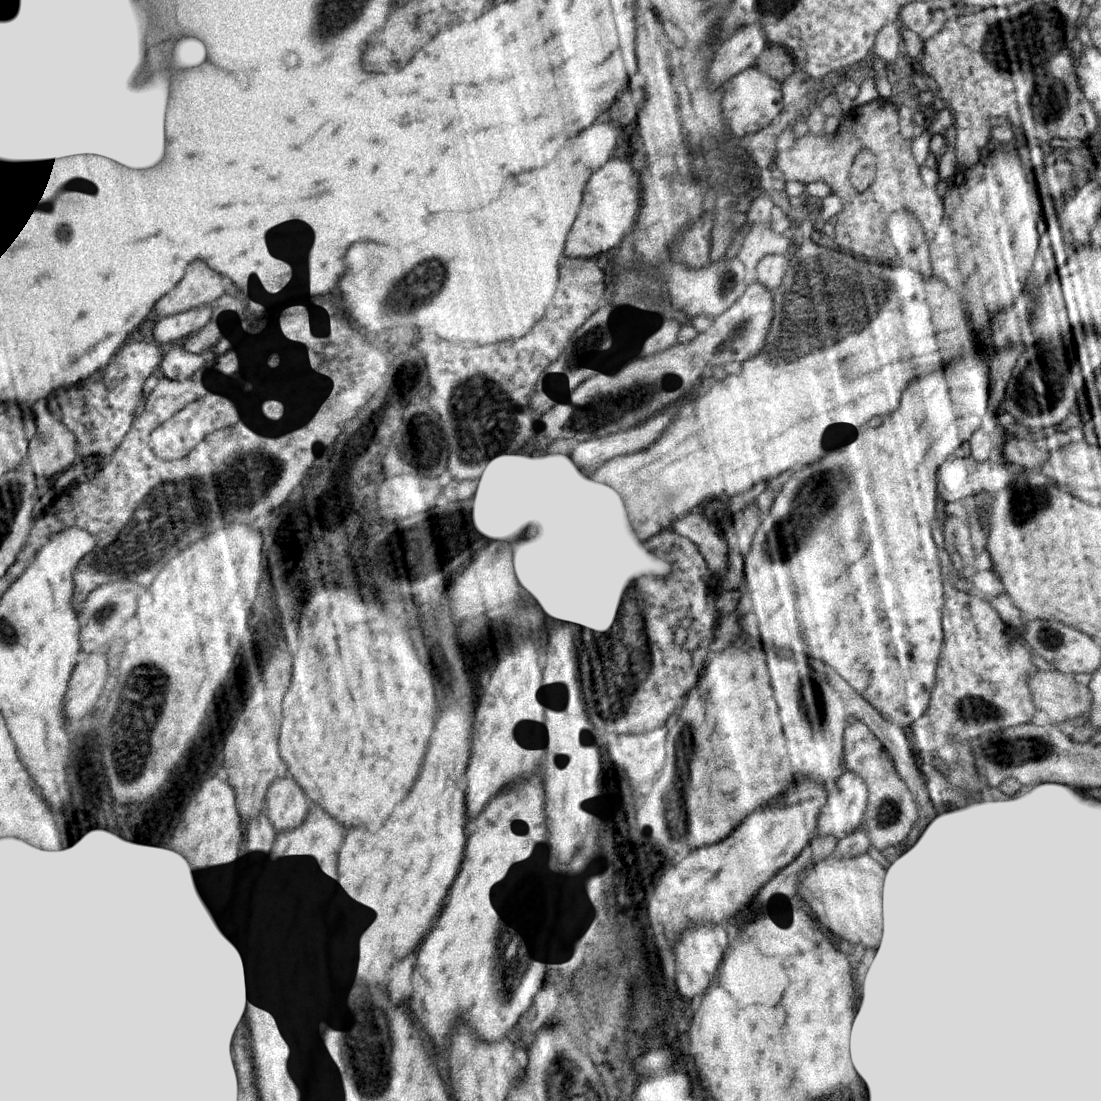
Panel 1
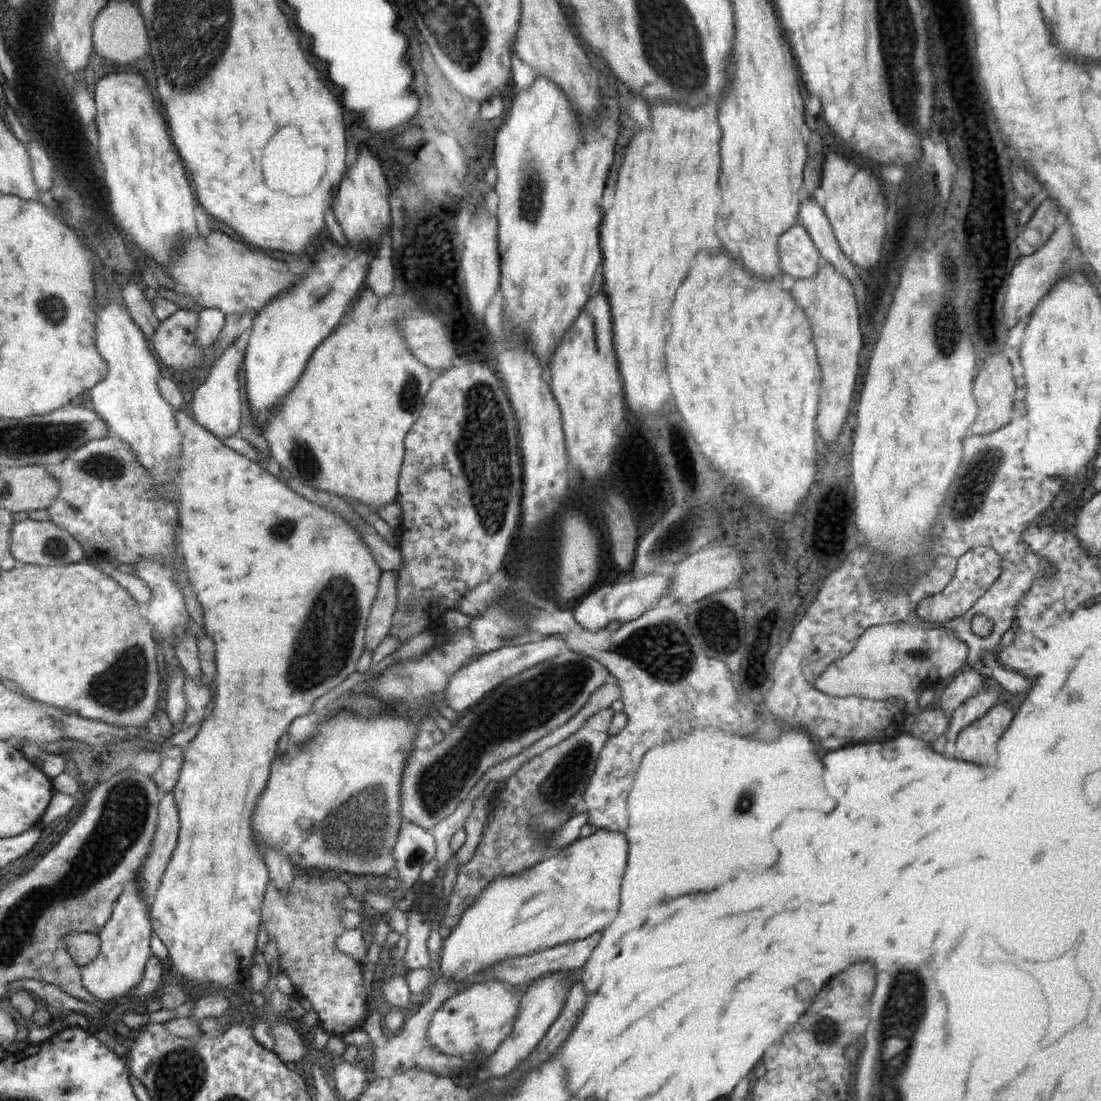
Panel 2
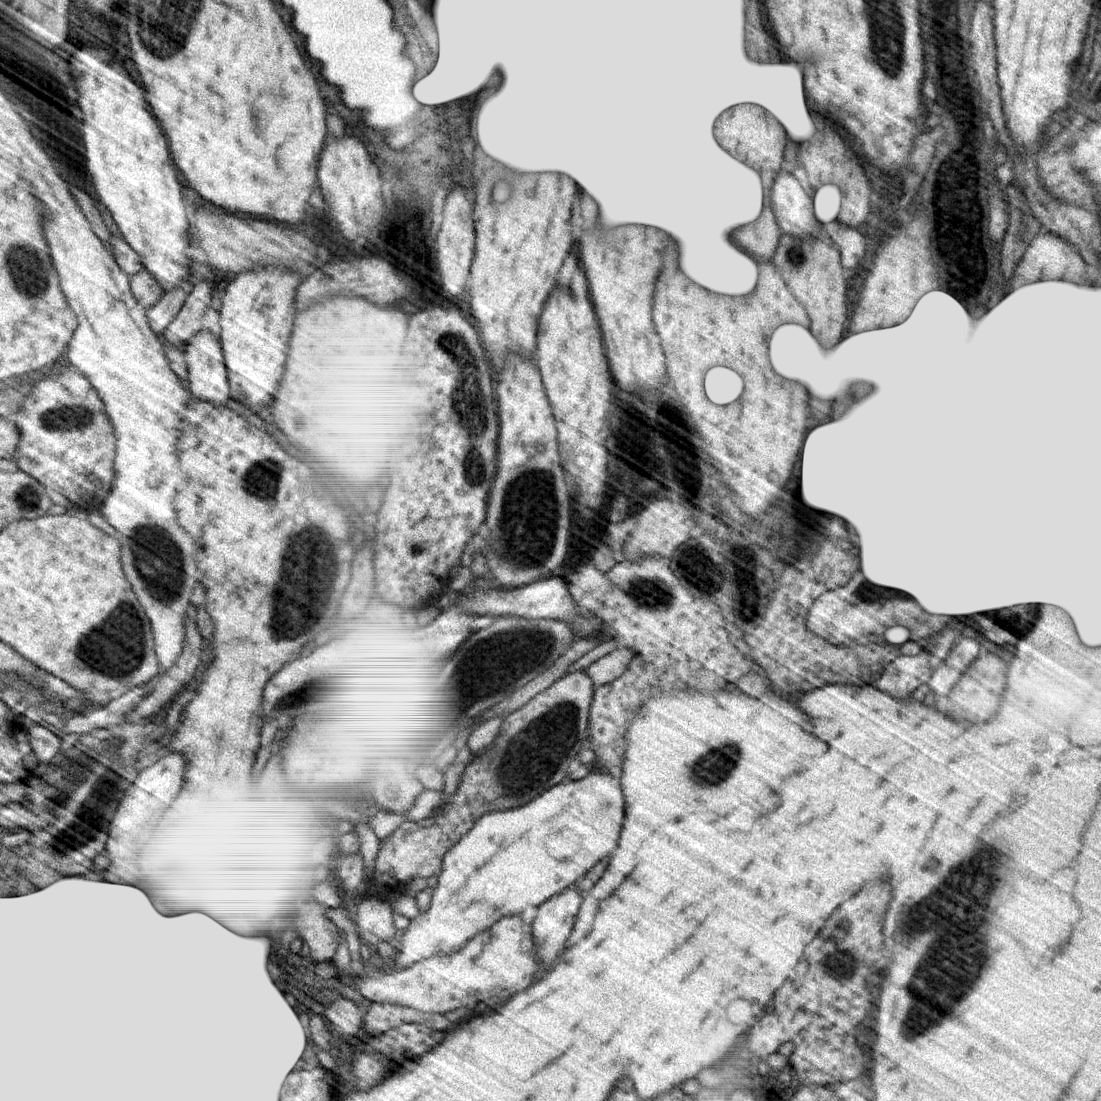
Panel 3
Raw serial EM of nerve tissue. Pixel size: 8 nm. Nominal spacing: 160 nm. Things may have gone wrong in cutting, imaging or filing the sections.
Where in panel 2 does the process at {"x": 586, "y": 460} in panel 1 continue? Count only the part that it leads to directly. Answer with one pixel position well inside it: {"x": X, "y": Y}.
{"x": 478, "y": 678}

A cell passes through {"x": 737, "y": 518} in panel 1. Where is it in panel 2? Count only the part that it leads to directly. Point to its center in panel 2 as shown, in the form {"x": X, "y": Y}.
{"x": 381, "y": 619}

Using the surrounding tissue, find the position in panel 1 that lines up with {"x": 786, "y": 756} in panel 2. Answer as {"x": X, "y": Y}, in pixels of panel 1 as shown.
{"x": 389, "y": 293}

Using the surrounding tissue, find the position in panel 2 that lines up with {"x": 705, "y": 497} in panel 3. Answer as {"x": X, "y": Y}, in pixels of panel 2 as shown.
{"x": 722, "y": 560}

